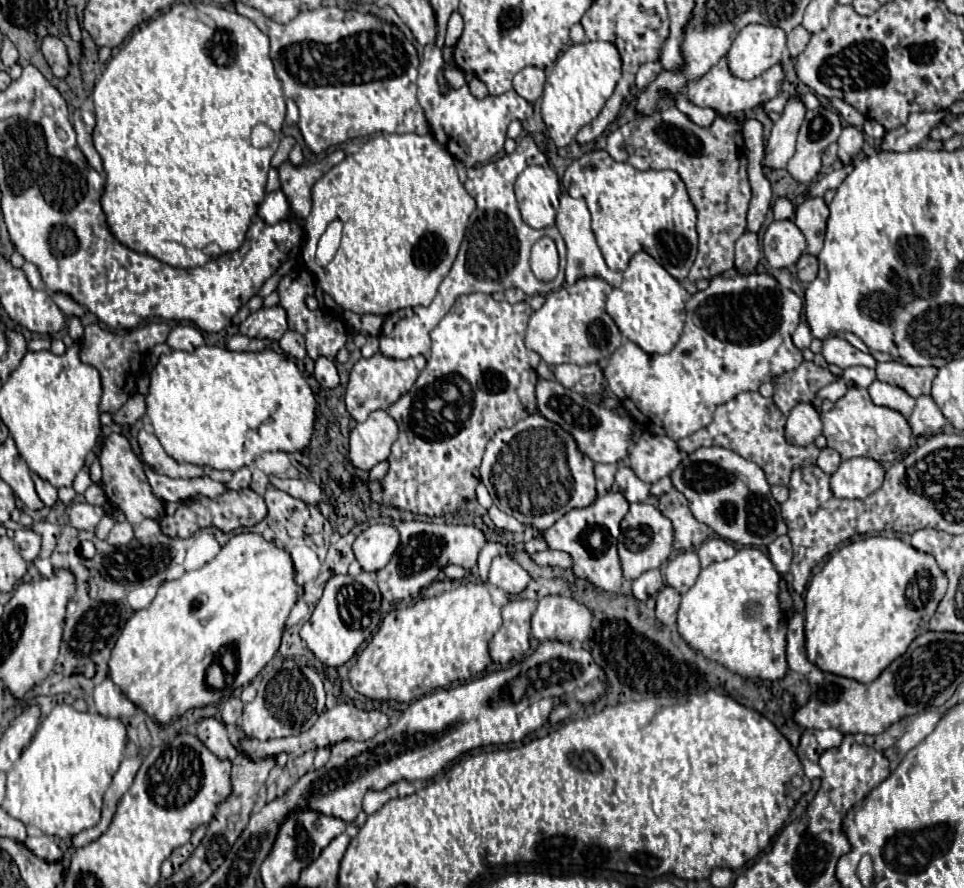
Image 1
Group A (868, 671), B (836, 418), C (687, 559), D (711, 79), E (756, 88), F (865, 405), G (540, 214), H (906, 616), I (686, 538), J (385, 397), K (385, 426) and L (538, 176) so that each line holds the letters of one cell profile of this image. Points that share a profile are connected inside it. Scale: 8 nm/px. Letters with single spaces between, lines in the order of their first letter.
A H
B F
C
D E
G L
I
J
K

